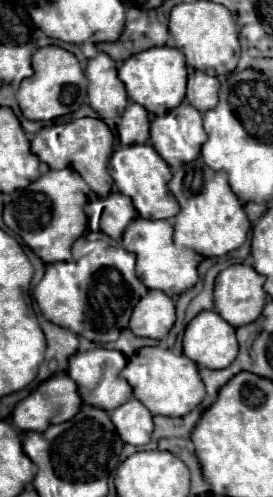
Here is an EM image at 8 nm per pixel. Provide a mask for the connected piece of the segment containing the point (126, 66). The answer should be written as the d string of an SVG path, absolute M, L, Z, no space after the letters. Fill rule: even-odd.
M155 46L145 52L133 54L119 66L119 78L123 80L127 94L133 102L143 104L151 114L163 116L177 108L185 98L185 86L187 86L187 64L185 56L177 48L169 46Z

